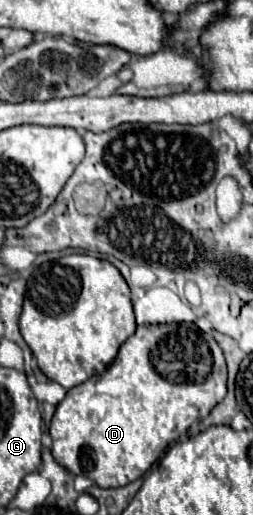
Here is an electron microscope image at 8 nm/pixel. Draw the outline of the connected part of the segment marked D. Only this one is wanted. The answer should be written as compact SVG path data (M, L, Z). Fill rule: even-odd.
M191 323L139 325L137 331L135 331L135 335L131 335L131 337L121 345L115 361L107 367L107 371L105 371L99 379L97 379L97 377L89 377L85 383L69 389L67 395L65 395L65 399L57 405L57 409L55 409L55 413L53 413L53 419L51 419L51 427L49 427L49 433L51 433L51 437L53 437L53 457L55 457L55 461L57 461L59 465L63 465L67 471L71 471L73 475L83 475L83 477L91 479L97 487L103 487L103 489L107 489L107 487L123 487L123 485L127 485L127 483L143 477L143 475L151 469L151 465L161 457L161 453L167 449L167 445L173 443L173 441L177 441L181 435L185 435L187 429L189 429L197 419L207 417L209 411L211 411L217 403L223 401L225 393L227 393L227 367L225 367L225 357L223 357L223 351L219 349L217 341L215 341L211 335L199 331L199 329L197 329L195 325L191 325ZM207 359L211 359L211 369L207 369L207 373L205 373L203 379L199 377L201 371L185 371L185 369L189 369L187 365L193 365L193 369L197 369L197 367L201 367L201 363L203 363L203 365L207 367ZM177 365L183 365L183 367L181 367L181 369L183 369L181 373L177 371Z

